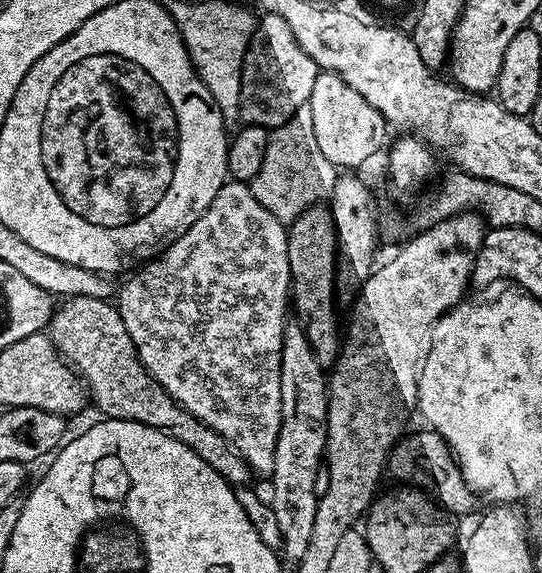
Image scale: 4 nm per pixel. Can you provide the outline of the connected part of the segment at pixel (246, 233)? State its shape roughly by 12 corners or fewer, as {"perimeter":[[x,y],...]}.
{"perimeter":[[247,182],[116,293],[142,366],[273,474],[287,226]]}

